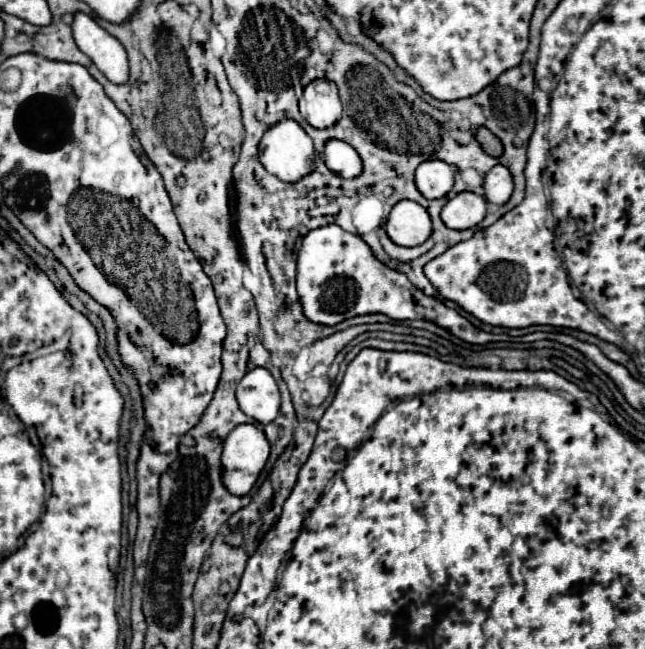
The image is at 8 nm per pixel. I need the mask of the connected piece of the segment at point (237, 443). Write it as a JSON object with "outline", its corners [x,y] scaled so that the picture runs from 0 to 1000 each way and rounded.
{"outline":[[[369,655],[347,680],[344,741],[360,763],[381,763],[412,716],[419,686],[397,655]]]}

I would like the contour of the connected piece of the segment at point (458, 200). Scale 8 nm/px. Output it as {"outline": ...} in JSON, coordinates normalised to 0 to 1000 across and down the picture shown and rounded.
{"outline":[[[710,297],[685,319],[685,341],[698,353],[729,353],[753,334],[753,304],[738,297]]]}

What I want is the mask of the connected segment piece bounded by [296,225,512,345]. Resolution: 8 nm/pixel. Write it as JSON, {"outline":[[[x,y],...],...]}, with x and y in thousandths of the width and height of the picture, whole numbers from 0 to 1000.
{"outline":[[[524,347],[493,350],[471,365],[468,381],[462,387],[459,445],[462,445],[465,467],[471,467],[474,492],[496,501],[521,501],[552,485],[592,482],[602,485],[605,492],[670,495],[688,504],[691,510],[698,510],[701,516],[707,516],[710,522],[732,532],[781,527],[778,519],[794,519],[783,513],[764,515],[738,507],[726,492],[710,485],[704,476],[691,473],[685,464],[664,458],[651,445],[645,445],[626,421],[611,418],[595,405],[583,402],[580,390],[555,362],[540,359]]]}

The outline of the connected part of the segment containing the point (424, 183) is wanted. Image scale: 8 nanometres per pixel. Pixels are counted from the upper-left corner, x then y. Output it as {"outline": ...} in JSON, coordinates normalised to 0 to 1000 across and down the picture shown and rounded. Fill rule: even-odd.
{"outline":[[[673,245],[657,248],[645,260],[645,288],[660,307],[682,307],[688,304],[704,285],[704,257]]]}

